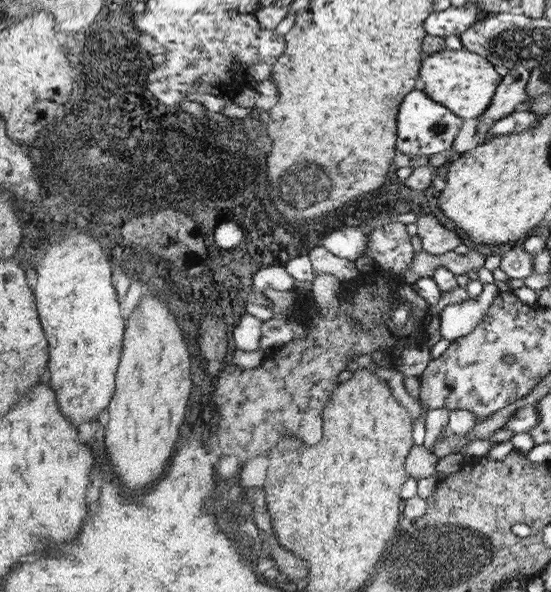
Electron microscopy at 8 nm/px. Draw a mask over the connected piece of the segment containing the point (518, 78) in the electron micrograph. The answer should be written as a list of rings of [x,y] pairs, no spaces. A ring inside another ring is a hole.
[[[522,65],[512,67],[512,69],[505,74],[503,82],[500,83],[499,89],[495,92],[495,98],[492,99],[491,106],[489,106],[488,110],[478,118],[480,122],[476,125],[476,130],[478,130],[478,136],[480,136],[480,138],[489,138],[490,126],[492,126],[495,121],[521,108],[524,106],[524,102],[530,99],[526,93],[526,85],[528,85],[529,77],[530,71],[526,69],[526,67],[522,67]]]

